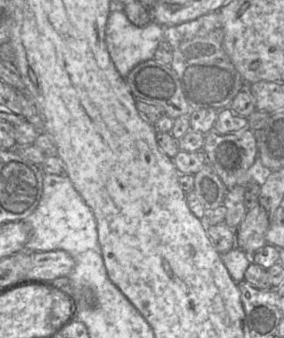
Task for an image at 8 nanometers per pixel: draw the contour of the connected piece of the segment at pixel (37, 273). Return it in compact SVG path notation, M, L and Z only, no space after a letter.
M65 251L34 252L31 253L31 269L25 278L18 280L54 280L68 276L74 266L74 259Z

